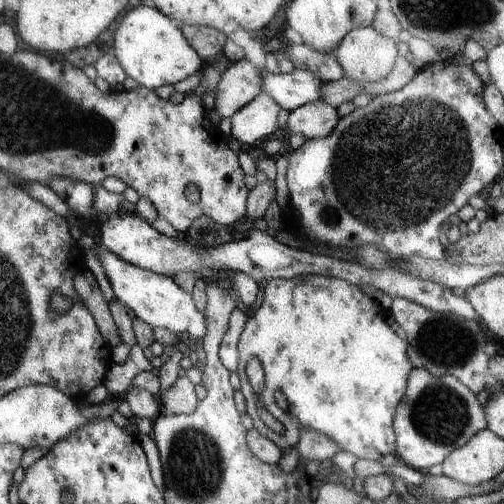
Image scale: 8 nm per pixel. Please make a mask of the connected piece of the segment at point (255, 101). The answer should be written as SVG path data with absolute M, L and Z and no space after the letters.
M260 92L230 116L230 136L233 136L235 143L248 145L267 139L278 129L279 110L271 96Z

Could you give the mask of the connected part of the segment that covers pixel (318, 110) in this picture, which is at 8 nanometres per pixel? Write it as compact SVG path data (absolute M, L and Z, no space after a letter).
M320 98L288 111L283 129L305 139L323 138L337 124L337 109Z

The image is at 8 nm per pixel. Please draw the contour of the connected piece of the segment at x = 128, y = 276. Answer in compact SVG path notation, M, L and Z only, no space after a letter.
M81 235L78 244L82 247L81 252L85 252L93 247L96 248L103 273L115 298L125 308L133 310L134 316L139 318L139 320L143 320L145 324L149 324L152 329L157 327L165 328L169 332L175 332L180 338L188 338L195 346L205 336L207 328L205 328L203 314L197 312L191 294L185 292L185 290L181 290L171 278L155 274L121 260L113 252L109 252L109 250L106 250L101 245L95 244L91 237L87 235Z

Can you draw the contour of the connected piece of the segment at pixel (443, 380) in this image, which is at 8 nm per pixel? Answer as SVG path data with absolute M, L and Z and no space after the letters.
M420 367L409 370L392 425L398 462L421 472L443 462L449 452L463 446L476 432L485 429L487 423L480 395L473 394L451 375L433 376Z

